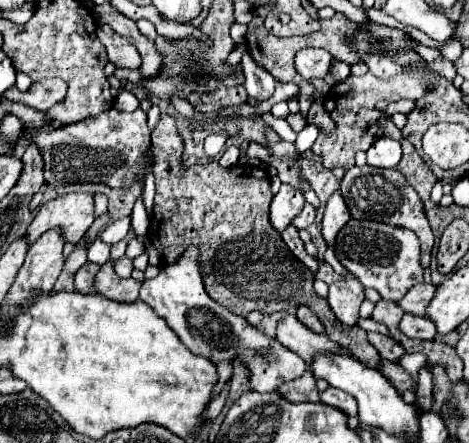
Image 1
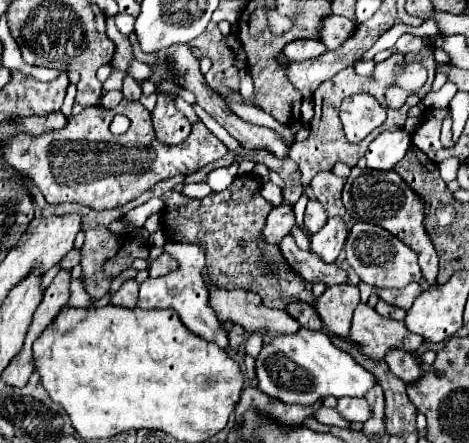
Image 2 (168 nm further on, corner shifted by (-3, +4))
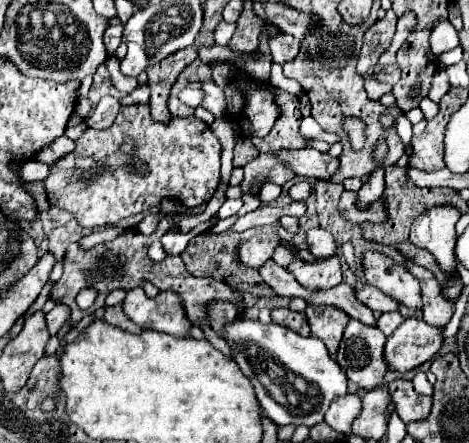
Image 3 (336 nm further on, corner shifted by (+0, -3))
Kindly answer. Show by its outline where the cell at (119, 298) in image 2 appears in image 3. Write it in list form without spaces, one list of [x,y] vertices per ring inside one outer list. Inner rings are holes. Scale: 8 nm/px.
[[[115,304],[115,306],[107,308],[107,312],[105,312],[105,320],[107,320],[109,324],[119,326],[119,328],[129,330],[129,332],[137,332],[137,330],[139,330],[139,328],[129,320],[129,316],[125,316],[125,312],[123,312],[121,304]]]

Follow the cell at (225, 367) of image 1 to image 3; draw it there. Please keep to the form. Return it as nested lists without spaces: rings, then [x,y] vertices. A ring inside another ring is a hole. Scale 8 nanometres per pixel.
[[[215,302],[215,304],[209,304],[209,318],[211,318],[211,328],[223,336],[223,326],[233,322],[237,318],[237,308],[229,302]]]

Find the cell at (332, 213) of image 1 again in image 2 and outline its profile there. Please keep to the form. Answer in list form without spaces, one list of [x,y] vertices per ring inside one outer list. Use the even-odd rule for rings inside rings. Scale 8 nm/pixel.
[[[330,217],[328,223],[310,237],[310,251],[326,263],[334,263],[346,241],[346,225],[340,217]]]

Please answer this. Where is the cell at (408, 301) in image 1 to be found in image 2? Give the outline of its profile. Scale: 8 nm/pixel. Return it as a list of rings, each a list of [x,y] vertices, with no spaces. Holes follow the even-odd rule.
[[[410,283],[408,287],[404,289],[376,289],[376,295],[390,303],[390,305],[396,305],[396,307],[402,307],[402,309],[410,309],[414,299],[420,295],[420,285],[418,283]]]

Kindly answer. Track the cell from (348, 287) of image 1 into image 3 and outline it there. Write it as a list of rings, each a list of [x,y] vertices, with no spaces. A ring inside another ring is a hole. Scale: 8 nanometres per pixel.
[[[307,306],[305,316],[309,320],[311,334],[321,338],[325,342],[329,354],[335,358],[339,342],[343,338],[343,330],[349,322],[349,316],[345,312],[341,312],[339,308],[333,308],[333,306],[325,306],[325,308]]]

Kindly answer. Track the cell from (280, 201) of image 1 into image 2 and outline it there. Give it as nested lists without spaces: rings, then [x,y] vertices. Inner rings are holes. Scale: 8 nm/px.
[[[278,205],[274,207],[270,213],[268,213],[268,219],[266,219],[266,225],[262,229],[262,239],[266,243],[272,243],[272,245],[278,245],[288,233],[290,229],[296,225],[294,221],[294,211],[290,205]]]

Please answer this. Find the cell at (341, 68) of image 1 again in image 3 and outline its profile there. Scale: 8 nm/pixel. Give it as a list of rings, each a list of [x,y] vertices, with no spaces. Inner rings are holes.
[[[369,74],[369,76],[365,76],[365,90],[367,90],[367,96],[369,96],[369,98],[379,100],[385,92],[391,90],[391,86],[379,82],[379,80],[375,78],[375,74]]]

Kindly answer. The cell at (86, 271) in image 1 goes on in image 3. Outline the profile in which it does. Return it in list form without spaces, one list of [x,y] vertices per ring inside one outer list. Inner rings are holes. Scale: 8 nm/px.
[[[57,304],[49,314],[47,314],[47,324],[49,324],[49,330],[51,334],[57,334],[59,328],[67,322],[69,318],[69,308],[65,304]]]

